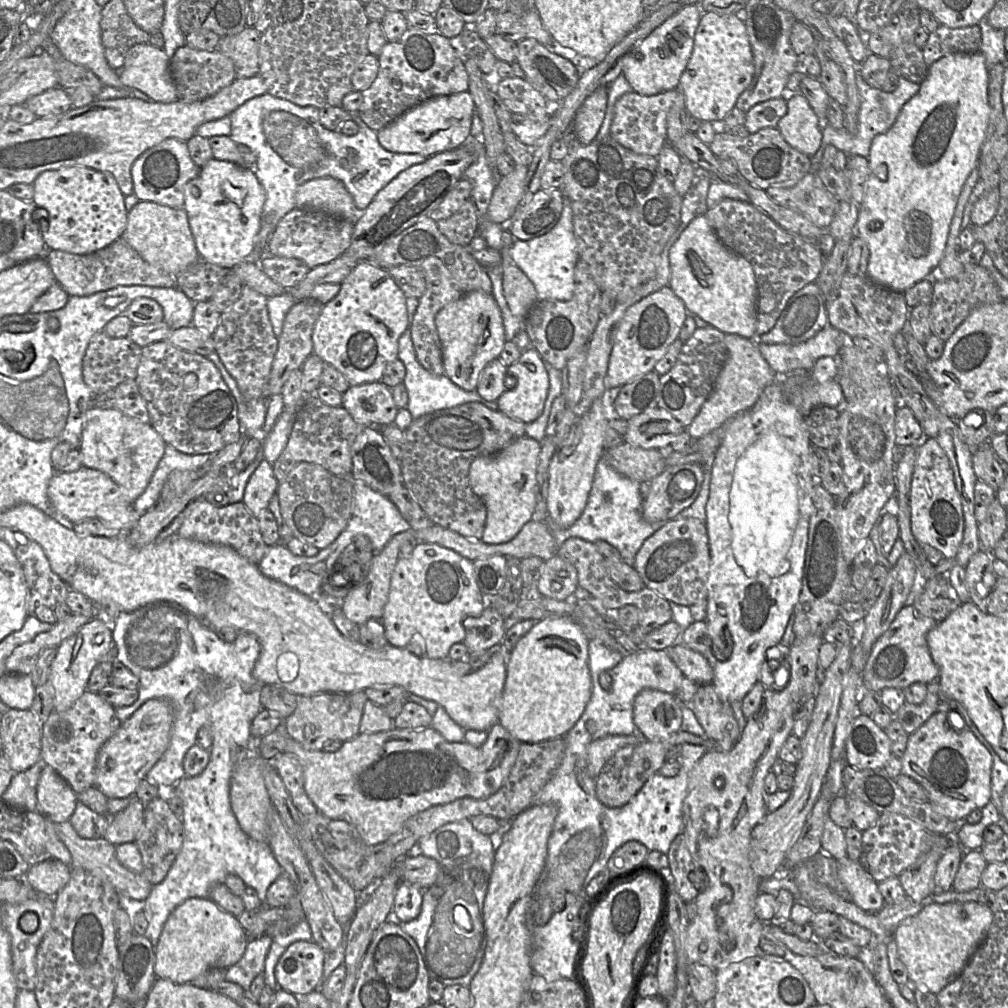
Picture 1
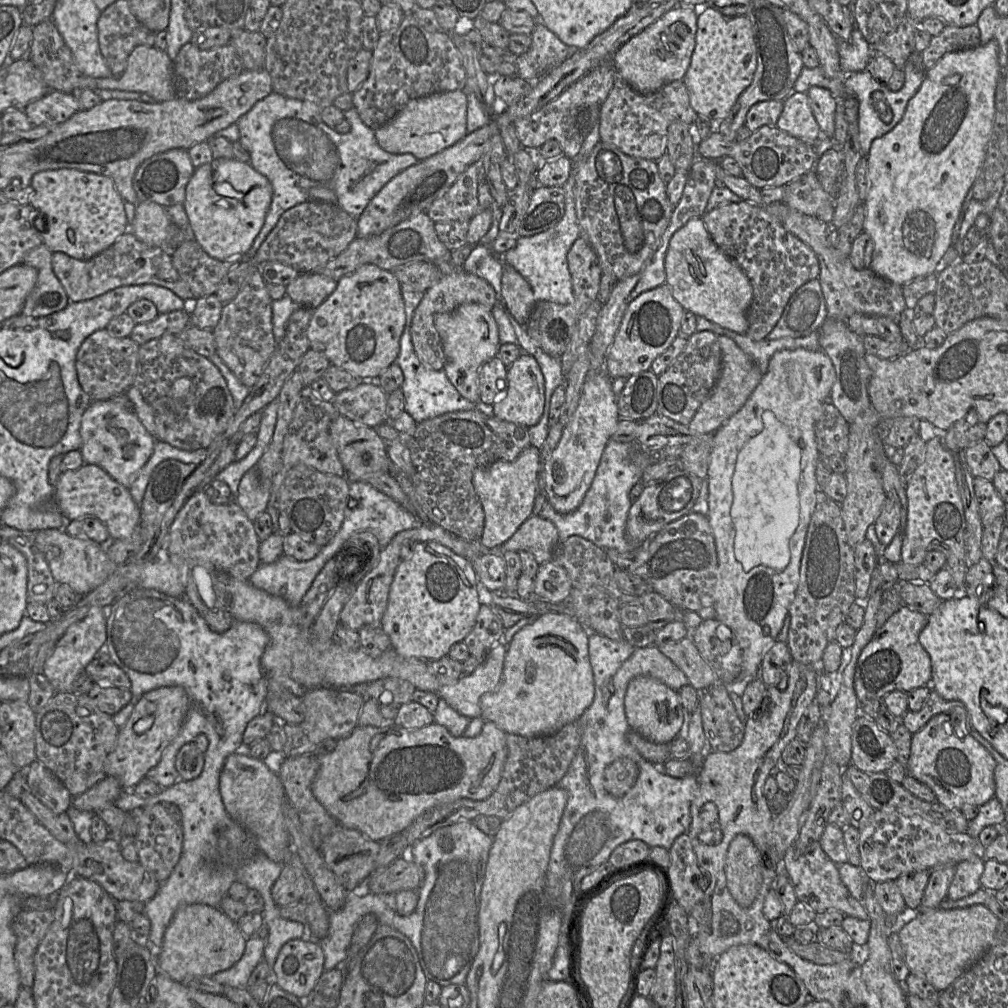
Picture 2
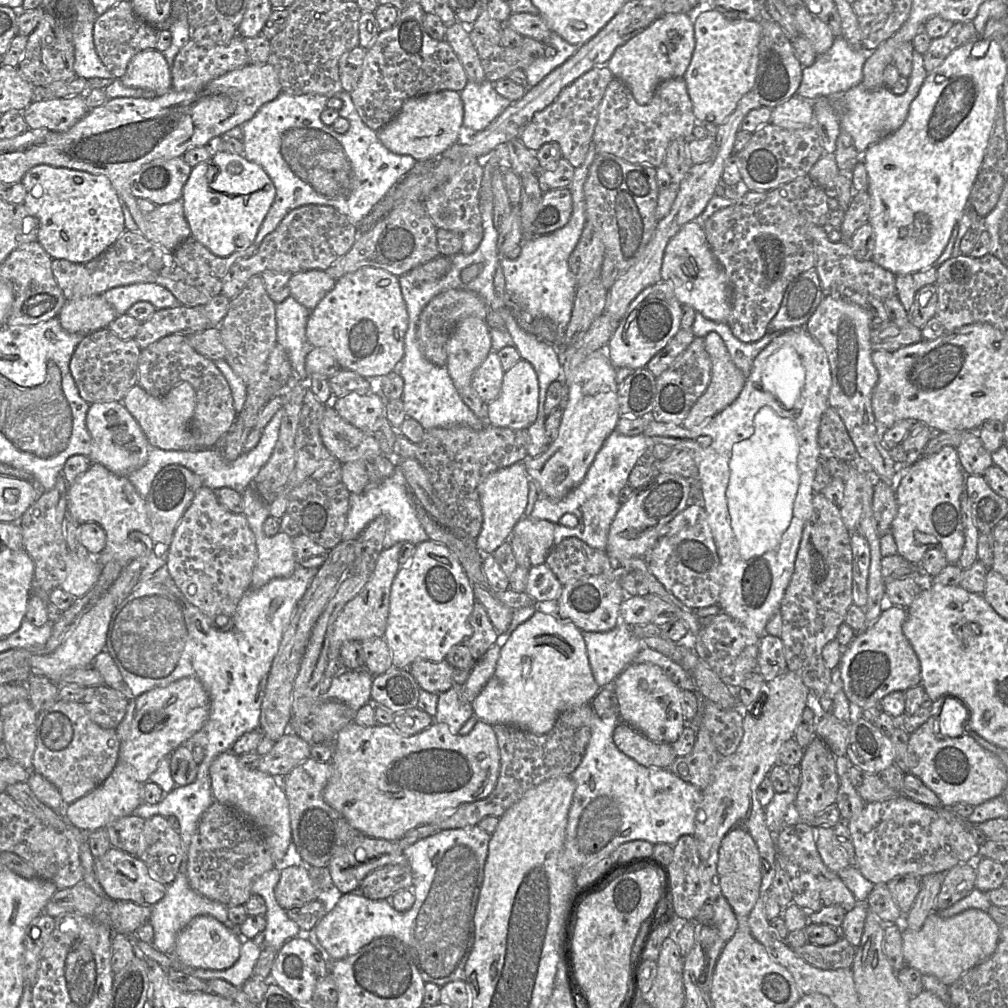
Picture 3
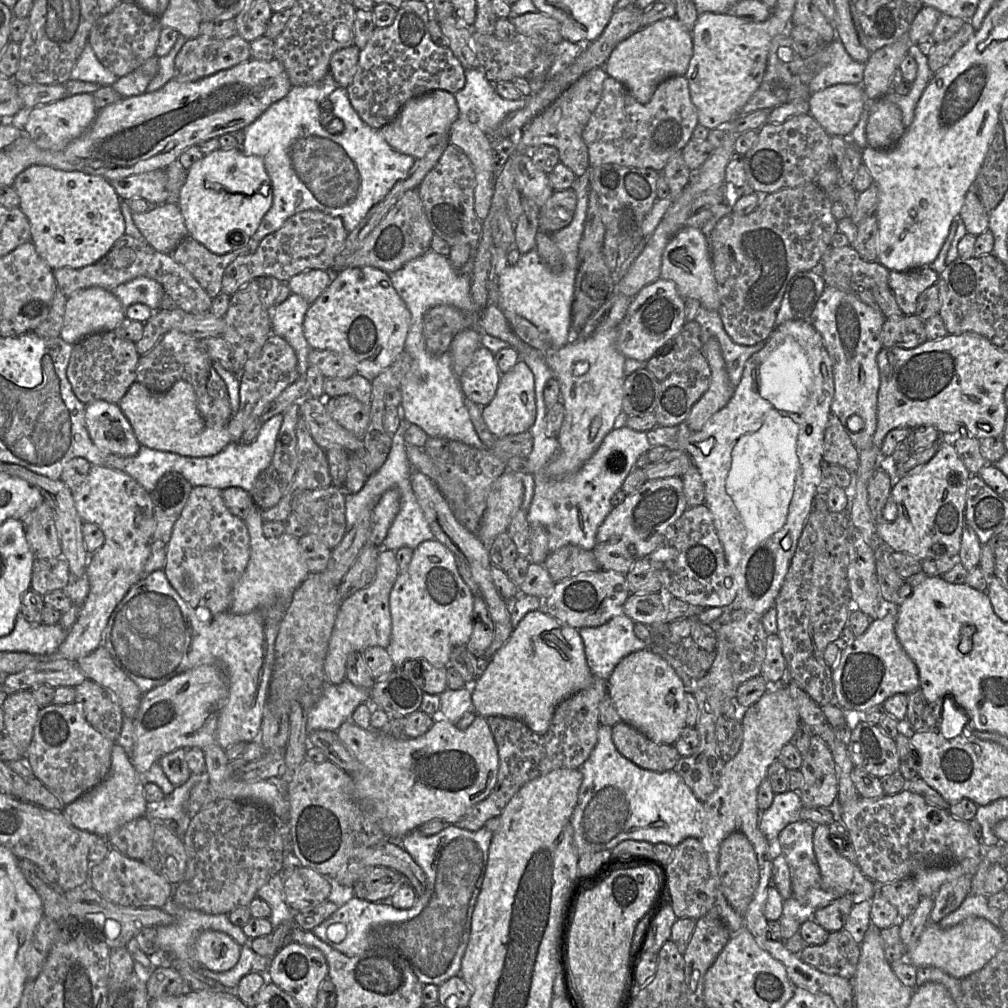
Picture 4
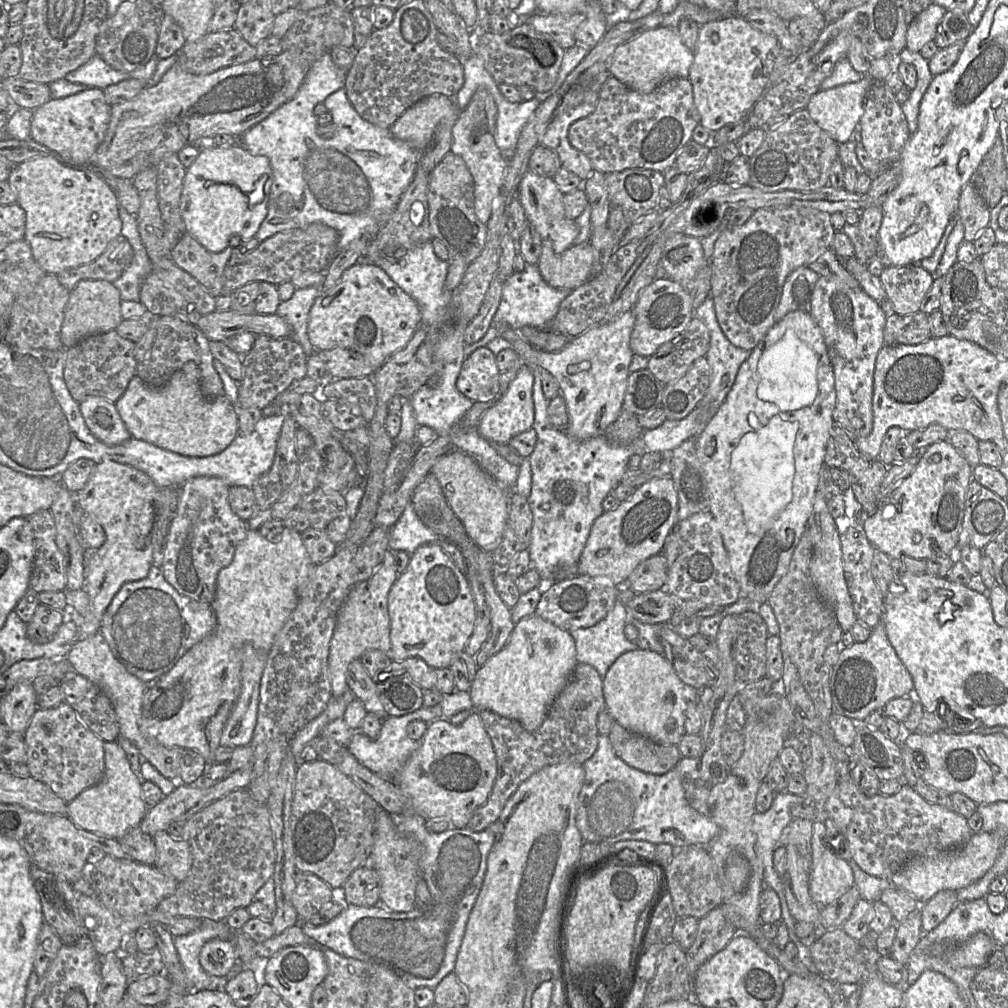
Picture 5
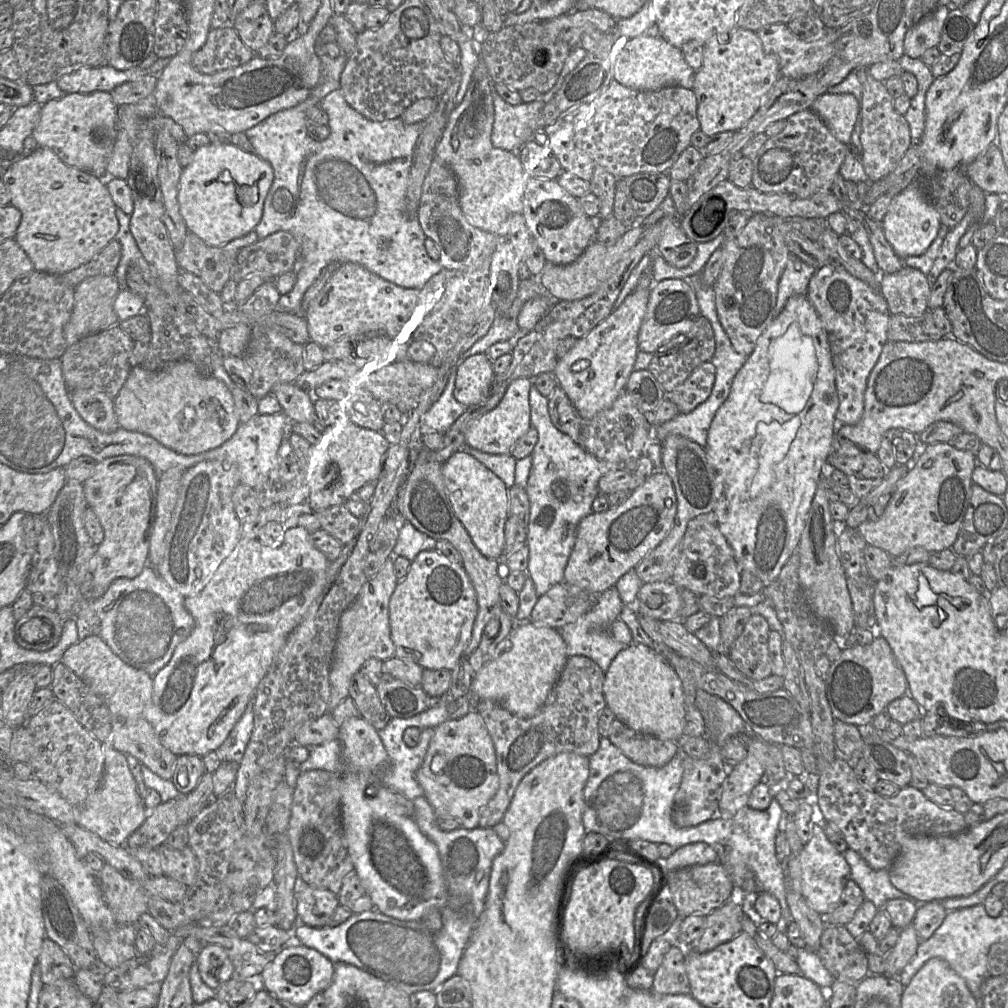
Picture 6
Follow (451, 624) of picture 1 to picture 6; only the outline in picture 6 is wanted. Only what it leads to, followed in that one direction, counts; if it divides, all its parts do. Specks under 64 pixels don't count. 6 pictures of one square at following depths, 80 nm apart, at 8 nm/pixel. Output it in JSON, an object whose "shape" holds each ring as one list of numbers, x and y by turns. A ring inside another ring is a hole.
{"shape":[[423,549,409,559,406,573,396,579,388,598,387,611,397,658,412,660,423,669,451,671,464,656,464,650,470,642,478,614,478,602,475,589,462,564,450,561,436,549]]}

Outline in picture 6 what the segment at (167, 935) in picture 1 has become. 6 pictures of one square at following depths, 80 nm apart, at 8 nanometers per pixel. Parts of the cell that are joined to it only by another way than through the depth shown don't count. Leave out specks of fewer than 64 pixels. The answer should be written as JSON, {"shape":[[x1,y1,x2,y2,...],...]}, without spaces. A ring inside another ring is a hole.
{"shape":[[205,943,196,956,203,982,216,990,234,975,234,968,225,949,218,944]]}

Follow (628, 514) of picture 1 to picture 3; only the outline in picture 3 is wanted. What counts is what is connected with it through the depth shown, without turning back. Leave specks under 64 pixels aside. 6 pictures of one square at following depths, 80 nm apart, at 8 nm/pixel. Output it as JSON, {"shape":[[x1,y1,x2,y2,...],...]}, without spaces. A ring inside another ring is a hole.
{"shape":[[614,430,595,456,584,480,558,501,551,500,539,492,529,517,545,519,553,523,554,545,560,544,566,538,576,537,594,549,605,551,610,526,621,506,619,493,627,486,632,469,648,449,649,446,643,433,636,436,625,436],[565,514,576,516,578,523,575,527,567,527,562,524,561,519]]}

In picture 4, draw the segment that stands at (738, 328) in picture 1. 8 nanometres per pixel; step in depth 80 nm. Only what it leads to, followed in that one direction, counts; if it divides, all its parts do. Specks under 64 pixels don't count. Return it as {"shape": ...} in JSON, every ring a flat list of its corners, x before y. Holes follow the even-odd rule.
{"shape":[[683,227,670,240,662,255,660,277,675,283,682,298,696,299,701,303,702,307,718,312,720,300,713,272,709,241,701,229]]}

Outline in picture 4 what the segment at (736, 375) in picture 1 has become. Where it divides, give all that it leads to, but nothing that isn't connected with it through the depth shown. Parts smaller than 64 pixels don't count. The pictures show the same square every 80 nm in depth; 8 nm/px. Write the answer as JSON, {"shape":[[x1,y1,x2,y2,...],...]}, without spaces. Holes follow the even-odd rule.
{"shape":[[710,337,701,351,711,369,711,382,685,421,688,429,694,432,701,430,715,413,727,405,735,390,729,380,718,339]]}

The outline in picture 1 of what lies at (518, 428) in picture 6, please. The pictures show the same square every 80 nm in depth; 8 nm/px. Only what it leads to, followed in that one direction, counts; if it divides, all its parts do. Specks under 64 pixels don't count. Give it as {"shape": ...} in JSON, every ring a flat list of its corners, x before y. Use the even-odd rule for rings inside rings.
{"shape":[[530,347,507,367,507,375,516,378,516,385,498,398,498,411,525,424,535,421,544,410,549,390,543,359]]}

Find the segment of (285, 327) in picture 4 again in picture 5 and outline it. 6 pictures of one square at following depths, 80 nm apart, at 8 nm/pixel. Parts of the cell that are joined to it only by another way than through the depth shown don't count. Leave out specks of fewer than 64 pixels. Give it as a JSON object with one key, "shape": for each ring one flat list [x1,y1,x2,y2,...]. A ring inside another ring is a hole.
{"shape":[[321,287,295,288,288,300,280,301,275,312,290,325,292,339,302,346,307,357,314,351,307,333,309,311,320,293]]}

